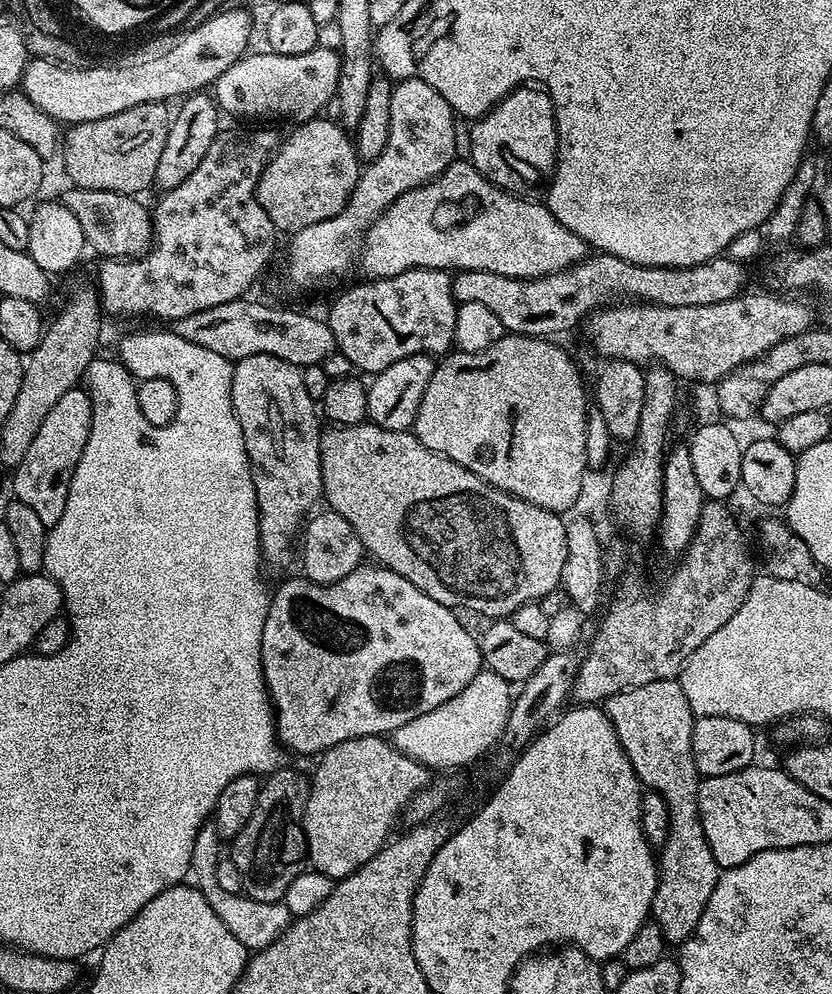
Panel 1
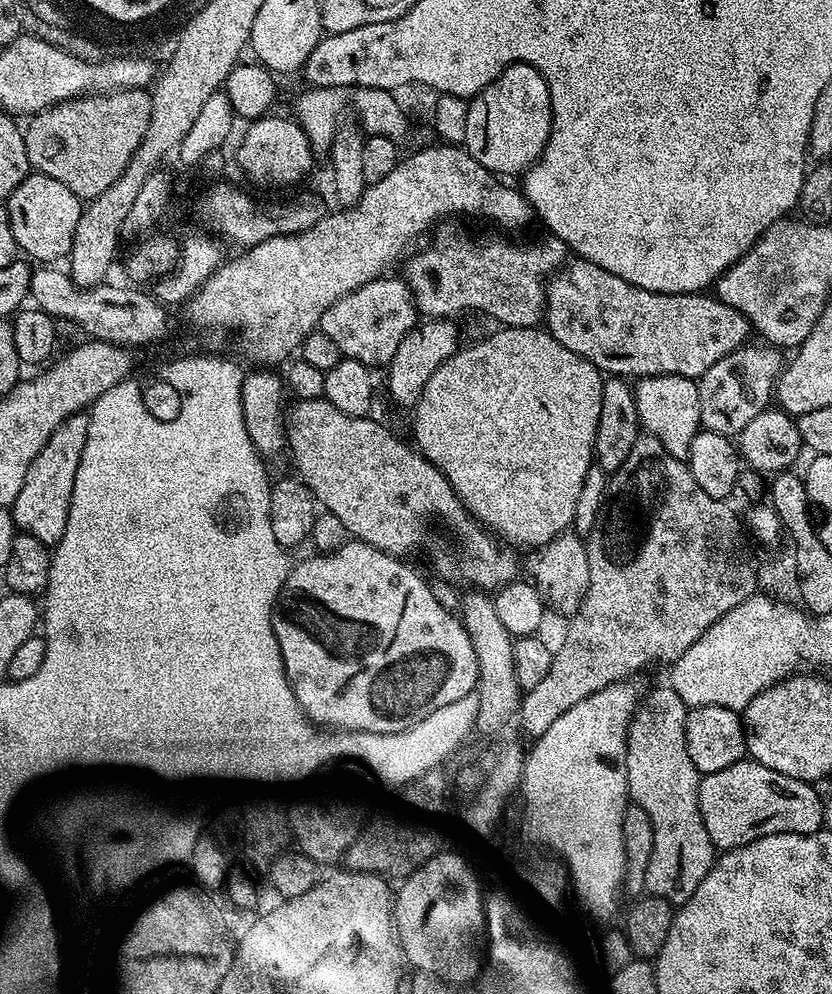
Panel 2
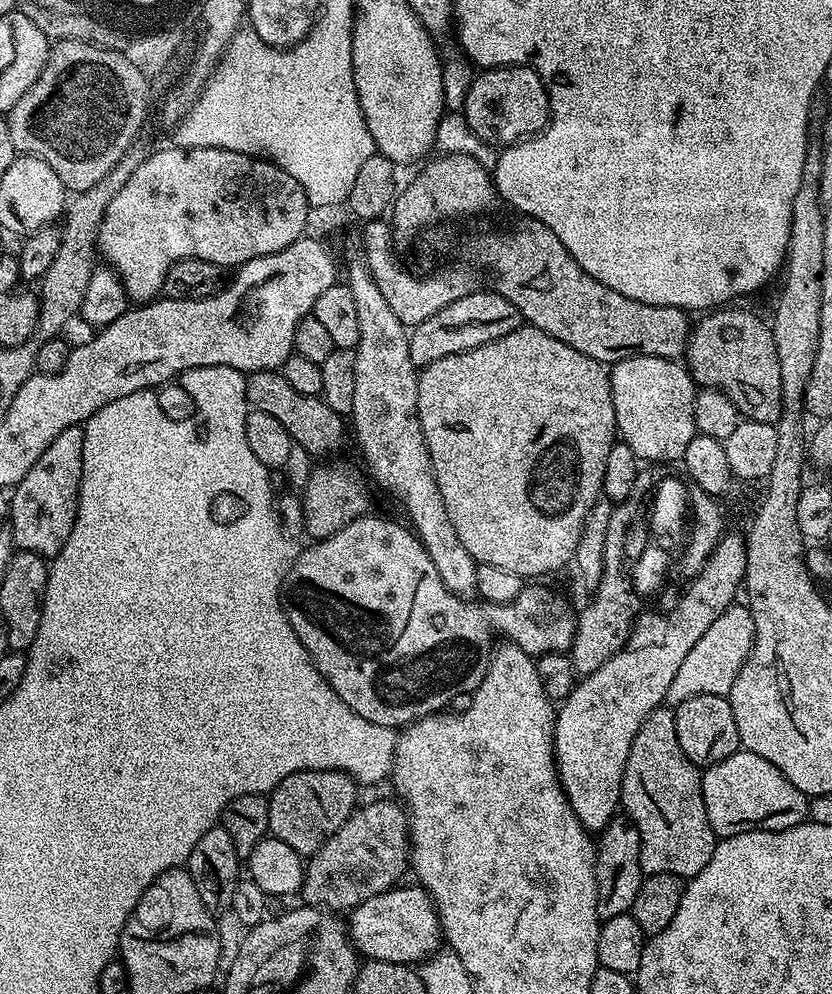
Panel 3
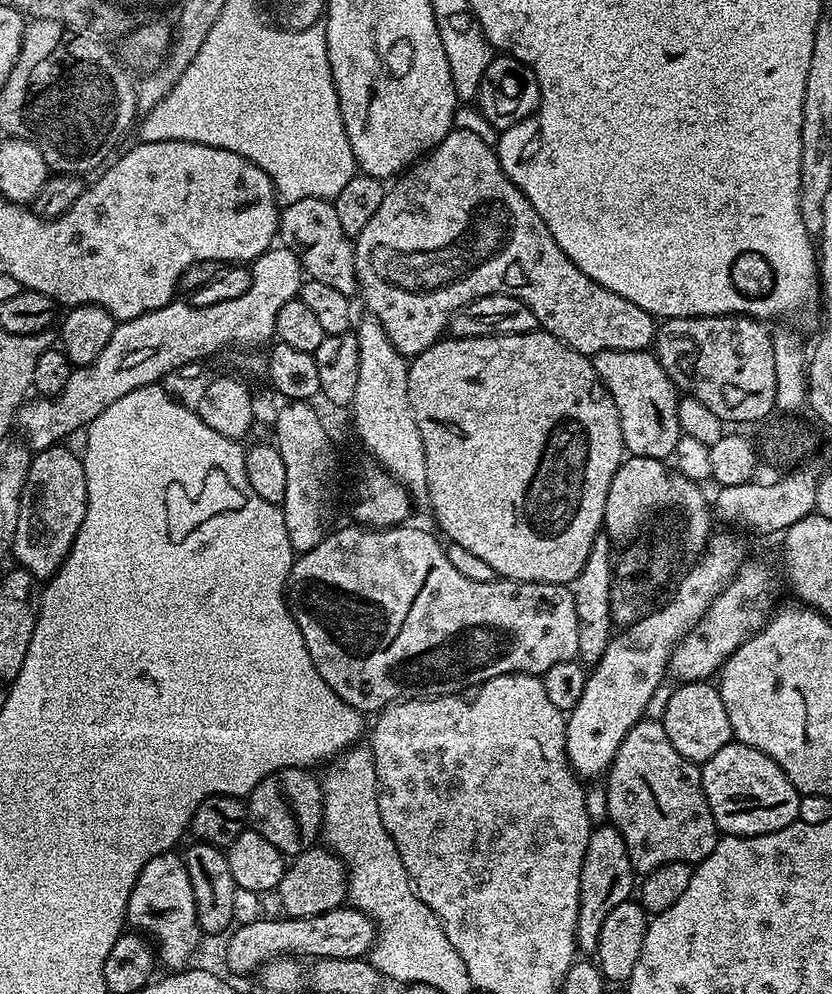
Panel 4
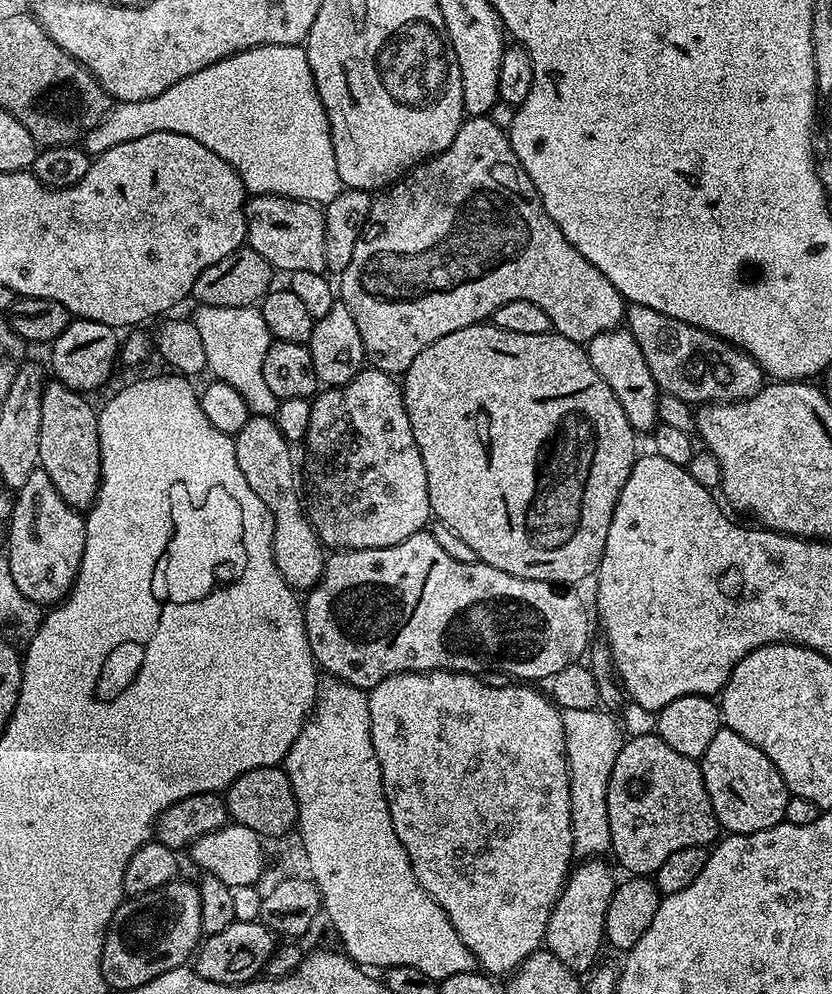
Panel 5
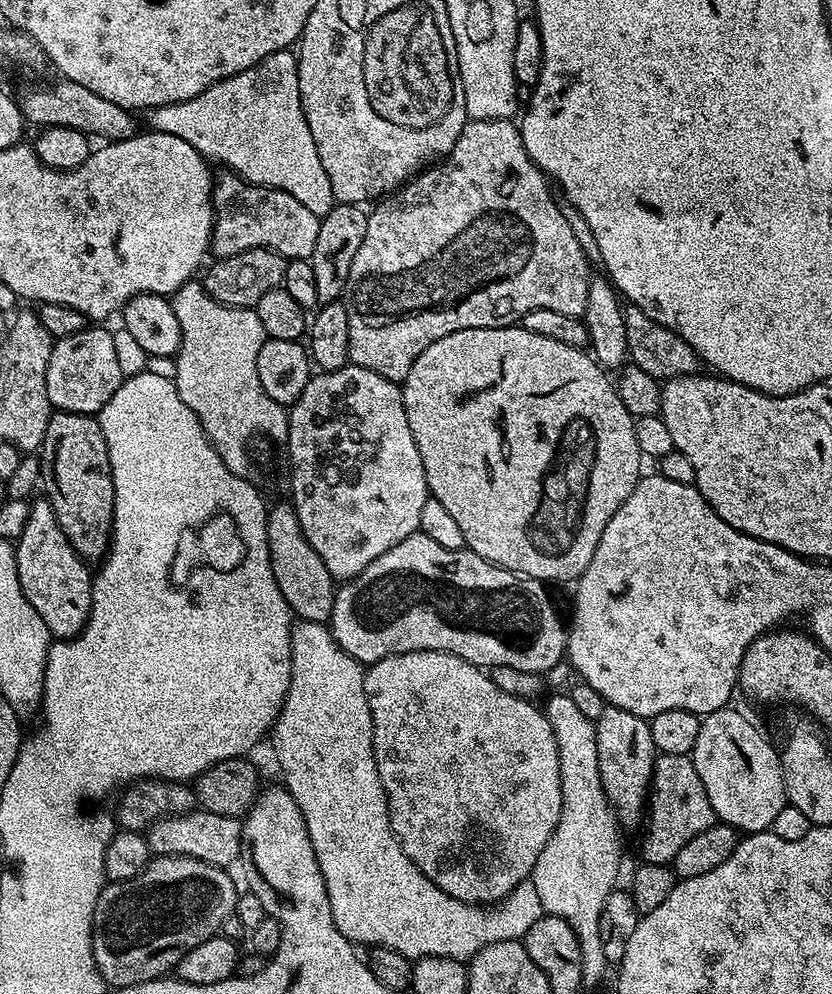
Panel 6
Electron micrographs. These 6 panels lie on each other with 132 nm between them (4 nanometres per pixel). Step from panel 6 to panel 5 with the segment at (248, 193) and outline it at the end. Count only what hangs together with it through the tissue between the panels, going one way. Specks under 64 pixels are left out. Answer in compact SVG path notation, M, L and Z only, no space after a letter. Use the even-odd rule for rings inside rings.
M257 196L247 201L244 209L248 223L247 247L252 248L266 262L270 262L277 273L291 274L298 270L314 270L324 272L326 269L326 230L324 229L324 213L315 204L307 200L292 200L289 196Z

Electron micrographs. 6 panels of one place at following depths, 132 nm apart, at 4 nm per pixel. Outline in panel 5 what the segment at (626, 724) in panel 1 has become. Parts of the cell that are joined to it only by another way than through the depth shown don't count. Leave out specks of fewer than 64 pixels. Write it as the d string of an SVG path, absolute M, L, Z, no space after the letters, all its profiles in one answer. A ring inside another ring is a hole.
M655 734L628 736L625 739L624 745L618 750L618 758L614 758L614 770L610 770L606 810L610 814L611 855L616 855L625 873L633 876L651 877L660 869L662 862L670 858L670 854L686 850L686 846L703 848L715 845L722 832L712 809L710 794L706 794L699 763L678 754Z

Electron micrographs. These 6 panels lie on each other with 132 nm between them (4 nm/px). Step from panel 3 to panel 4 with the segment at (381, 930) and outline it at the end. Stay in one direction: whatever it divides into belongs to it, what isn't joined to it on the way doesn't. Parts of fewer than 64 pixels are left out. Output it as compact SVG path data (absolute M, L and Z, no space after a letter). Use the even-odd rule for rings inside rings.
M351 906L326 910L326 914L288 916L283 919L261 918L249 924L239 925L227 937L227 939L229 938L228 949L224 952L224 960L228 963L229 970L255 973L277 958L310 956L309 958L354 958L358 960L367 957L376 942L378 931L376 921Z

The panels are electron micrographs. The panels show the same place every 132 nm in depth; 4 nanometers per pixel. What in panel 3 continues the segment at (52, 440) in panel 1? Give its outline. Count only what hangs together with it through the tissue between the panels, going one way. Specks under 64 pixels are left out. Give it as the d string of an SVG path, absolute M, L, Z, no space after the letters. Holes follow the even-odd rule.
M67 428L42 450L38 462L30 466L12 493L10 527L12 542L17 549L33 552L45 558L57 556L74 530L74 518L80 497L82 478L82 442L84 429Z

